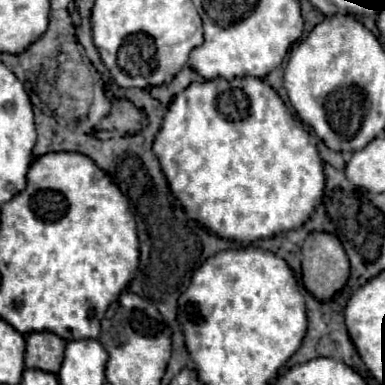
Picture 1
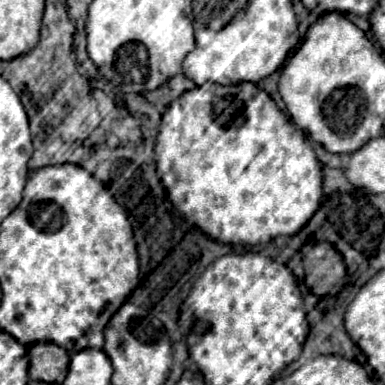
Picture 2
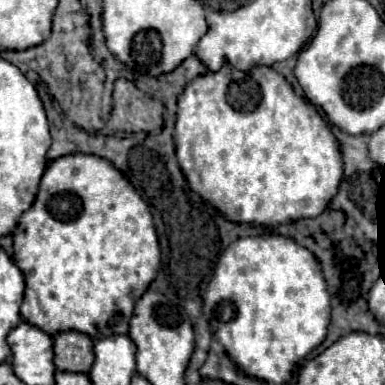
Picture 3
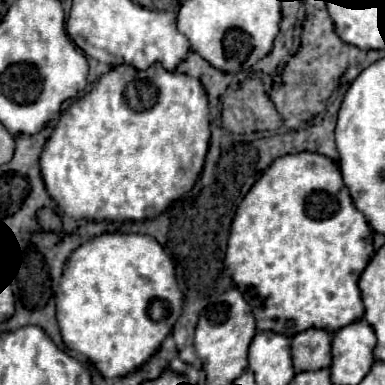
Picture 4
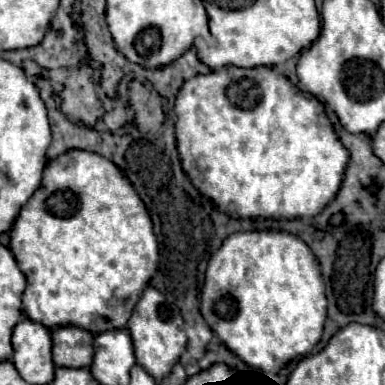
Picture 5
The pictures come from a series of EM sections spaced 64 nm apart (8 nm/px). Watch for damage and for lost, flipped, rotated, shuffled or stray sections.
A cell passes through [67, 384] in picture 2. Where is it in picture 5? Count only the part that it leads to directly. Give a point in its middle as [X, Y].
[114, 349]

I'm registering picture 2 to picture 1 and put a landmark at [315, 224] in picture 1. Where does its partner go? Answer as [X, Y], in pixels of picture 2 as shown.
[314, 228]

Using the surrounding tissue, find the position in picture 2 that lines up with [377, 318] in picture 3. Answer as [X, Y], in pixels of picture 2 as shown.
[352, 338]

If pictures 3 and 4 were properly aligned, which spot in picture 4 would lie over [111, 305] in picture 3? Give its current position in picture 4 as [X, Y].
[273, 305]

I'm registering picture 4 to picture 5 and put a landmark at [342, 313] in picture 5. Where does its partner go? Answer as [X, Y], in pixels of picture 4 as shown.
[42, 313]

